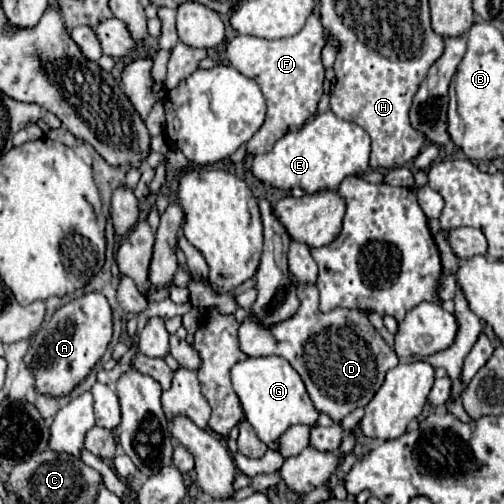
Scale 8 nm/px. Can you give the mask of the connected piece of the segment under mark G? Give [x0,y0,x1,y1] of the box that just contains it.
[232,356,320,444]

